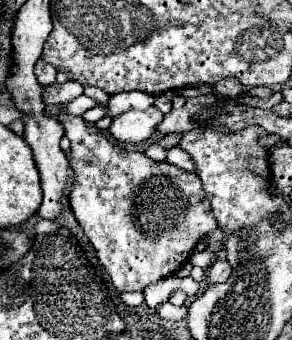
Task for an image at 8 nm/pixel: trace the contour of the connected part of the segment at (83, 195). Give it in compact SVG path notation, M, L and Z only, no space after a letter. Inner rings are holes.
M60 116L60 120L66 136L72 142L70 166L76 172L74 186L68 196L70 208L80 228L92 242L96 256L116 290L144 290L146 286L178 272L188 262L196 244L218 228L212 206L208 202L208 194L198 174L186 172L168 162L150 160L140 152L130 152L104 138L94 124L84 122L80 116Z

